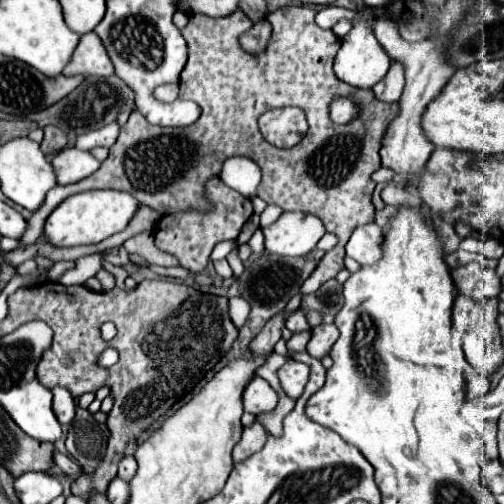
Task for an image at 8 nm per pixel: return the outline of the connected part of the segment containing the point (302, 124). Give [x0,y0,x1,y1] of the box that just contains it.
[259,109,307,147]

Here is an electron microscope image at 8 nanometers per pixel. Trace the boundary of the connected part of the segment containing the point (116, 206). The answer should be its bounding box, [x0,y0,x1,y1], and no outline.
[45,189,141,247]

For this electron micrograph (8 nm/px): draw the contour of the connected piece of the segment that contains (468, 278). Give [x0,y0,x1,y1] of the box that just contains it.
[451,261,501,299]

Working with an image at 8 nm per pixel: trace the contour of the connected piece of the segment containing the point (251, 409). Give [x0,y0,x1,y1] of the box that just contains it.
[243,377,277,415]

